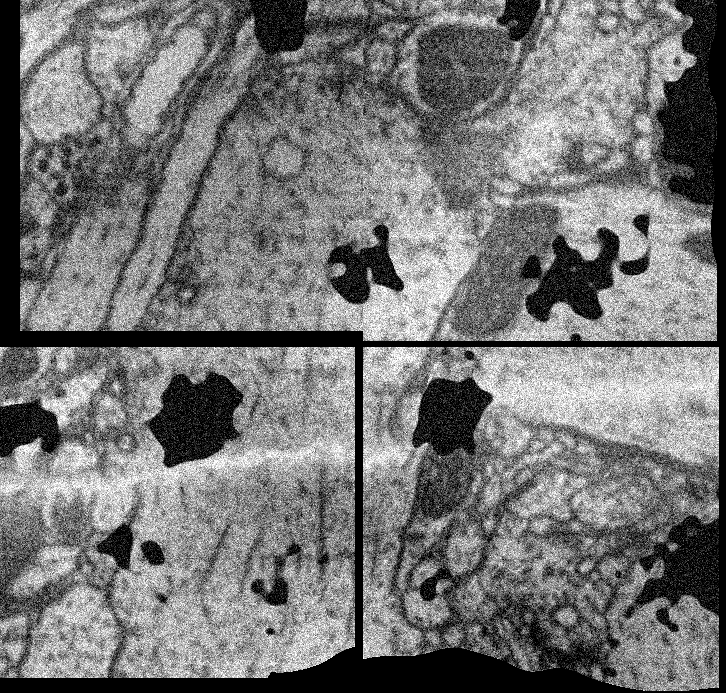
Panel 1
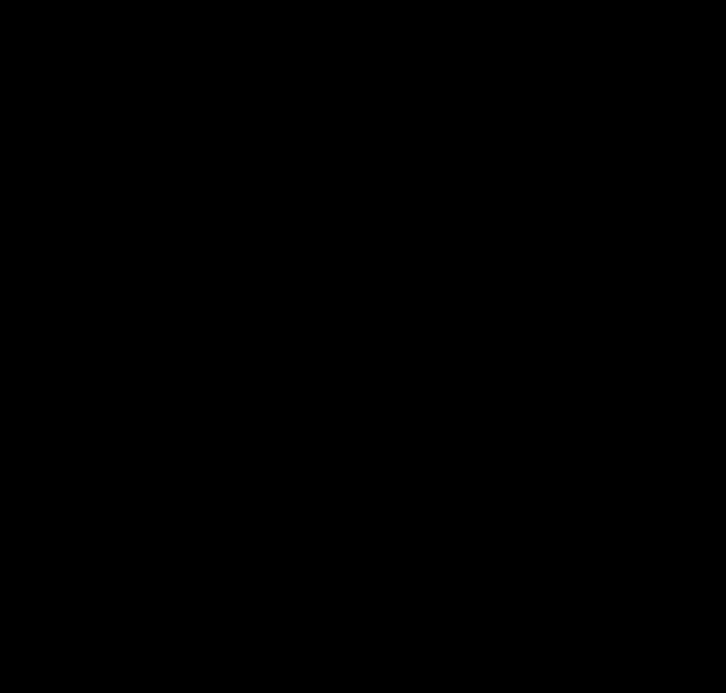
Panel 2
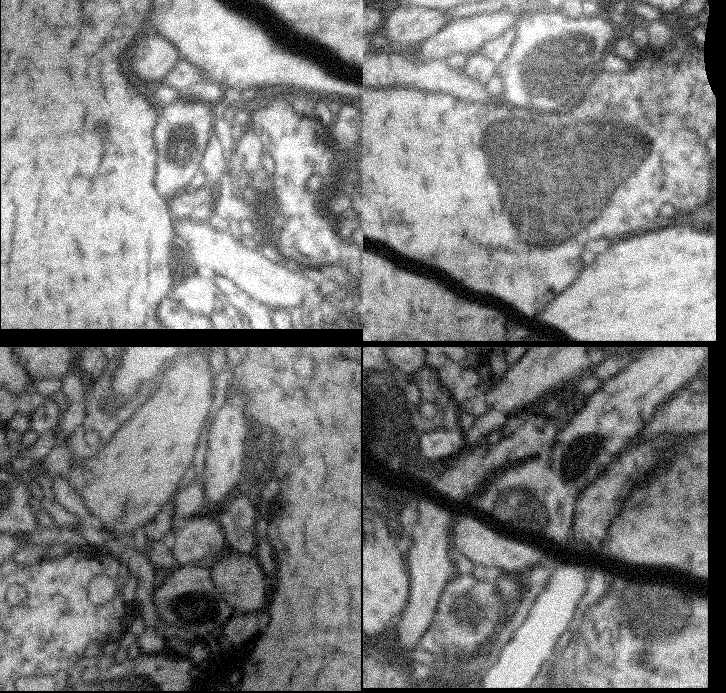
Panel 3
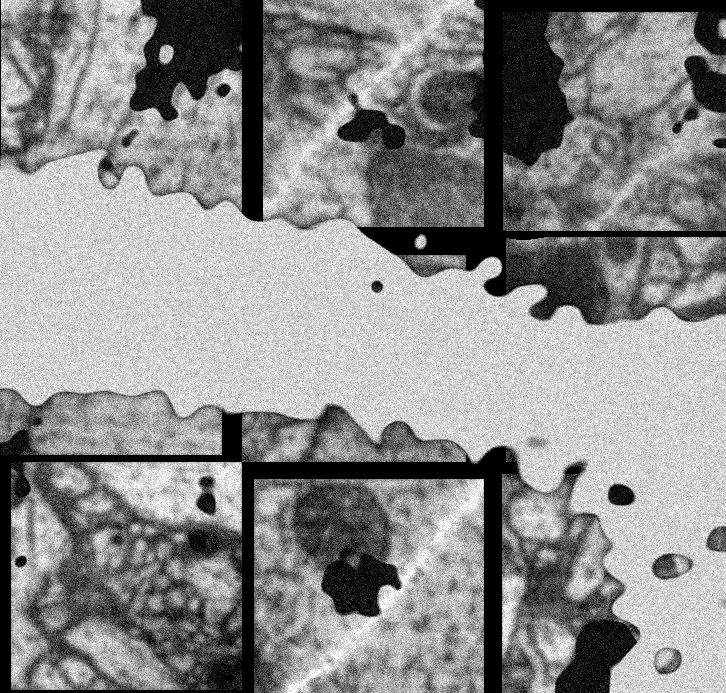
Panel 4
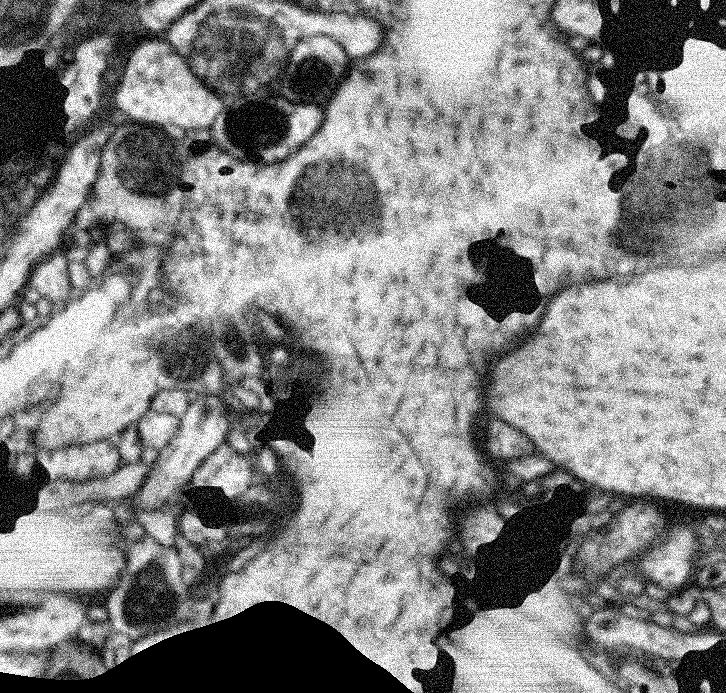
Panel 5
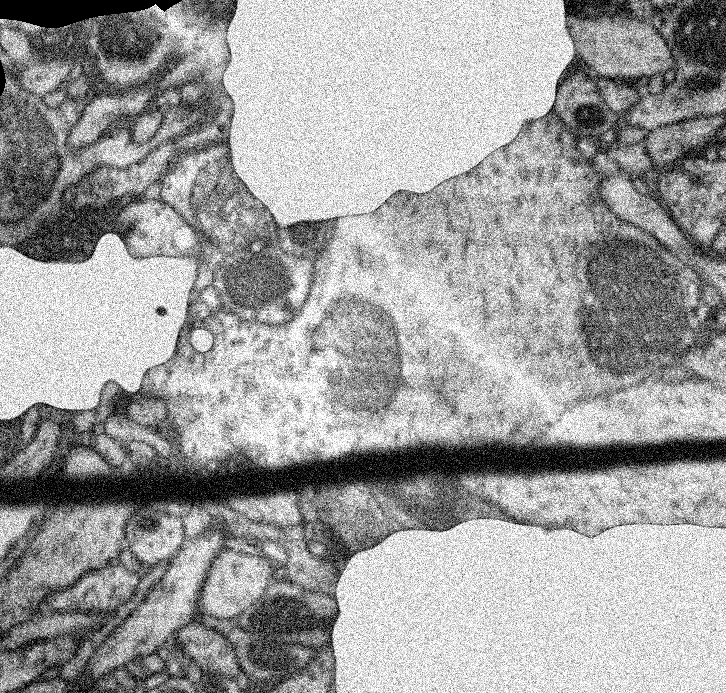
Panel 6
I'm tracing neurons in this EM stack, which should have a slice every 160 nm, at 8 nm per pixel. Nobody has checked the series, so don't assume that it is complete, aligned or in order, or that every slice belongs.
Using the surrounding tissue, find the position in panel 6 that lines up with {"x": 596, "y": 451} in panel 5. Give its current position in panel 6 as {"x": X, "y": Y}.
{"x": 603, "y": 521}

